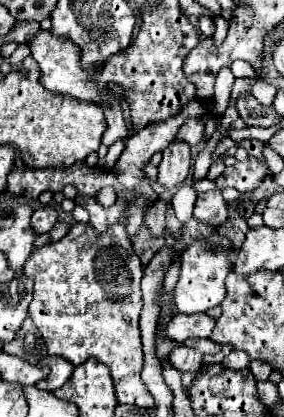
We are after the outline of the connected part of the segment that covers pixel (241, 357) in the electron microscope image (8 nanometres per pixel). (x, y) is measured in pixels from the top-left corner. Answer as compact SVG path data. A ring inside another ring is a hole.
M237 350L227 354L223 360L225 368L231 368L231 370L245 370L245 368L249 368L249 362L251 362L251 358L245 352L237 352Z

